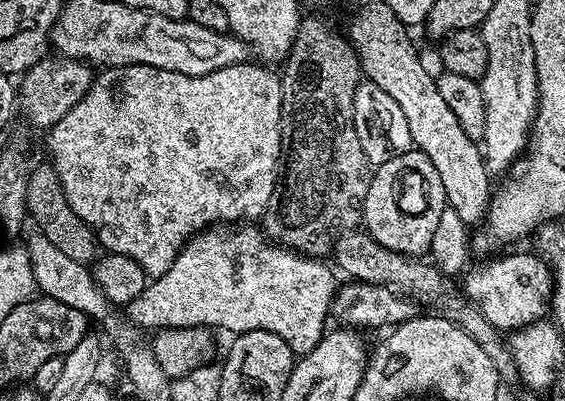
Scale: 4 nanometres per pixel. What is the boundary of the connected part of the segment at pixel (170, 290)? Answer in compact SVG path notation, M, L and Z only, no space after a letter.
M255 225L204 229L198 235L191 236L164 275L152 278L141 297L133 297L133 301L126 304L125 314L128 319L139 319L139 328L150 333L177 327L224 327L235 335L246 331L277 333L277 337L281 337L281 341L285 341L296 356L302 357L322 341L329 327L327 319L331 315L337 282L336 272L323 263L326 262L322 258L300 255L297 251L272 243Z

